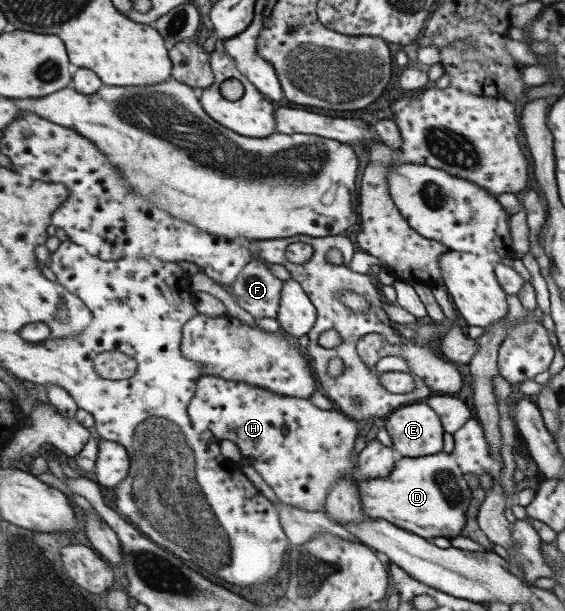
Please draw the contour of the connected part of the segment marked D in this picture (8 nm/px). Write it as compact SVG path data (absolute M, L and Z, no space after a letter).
M439 452L419 458L397 456L388 477L357 479L357 484L368 516L385 519L425 540L433 537L450 539L458 536L464 527L464 512L471 499L471 489L449 453Z

